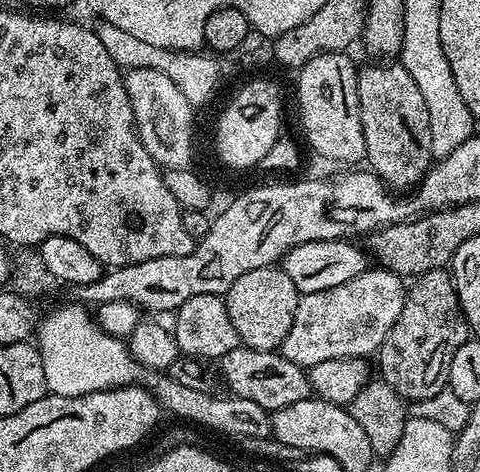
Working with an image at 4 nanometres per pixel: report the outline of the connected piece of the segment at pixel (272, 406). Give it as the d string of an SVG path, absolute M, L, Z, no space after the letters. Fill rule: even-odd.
M238 344L219 359L219 366L232 397L255 400L255 404L270 412L287 408L311 394L306 367L287 360L277 350L256 350Z

